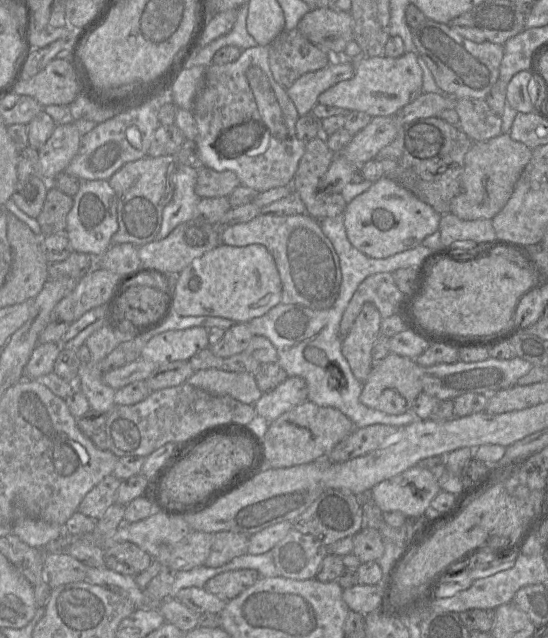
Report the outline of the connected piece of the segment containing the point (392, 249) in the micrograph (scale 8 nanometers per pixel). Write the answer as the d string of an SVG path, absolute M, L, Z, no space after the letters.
M387 177L373 183L366 192L355 197L347 204L343 214L346 235L350 243L357 250L374 259L388 258L422 245L422 241L427 236L438 230L440 219L441 214L430 205Z

